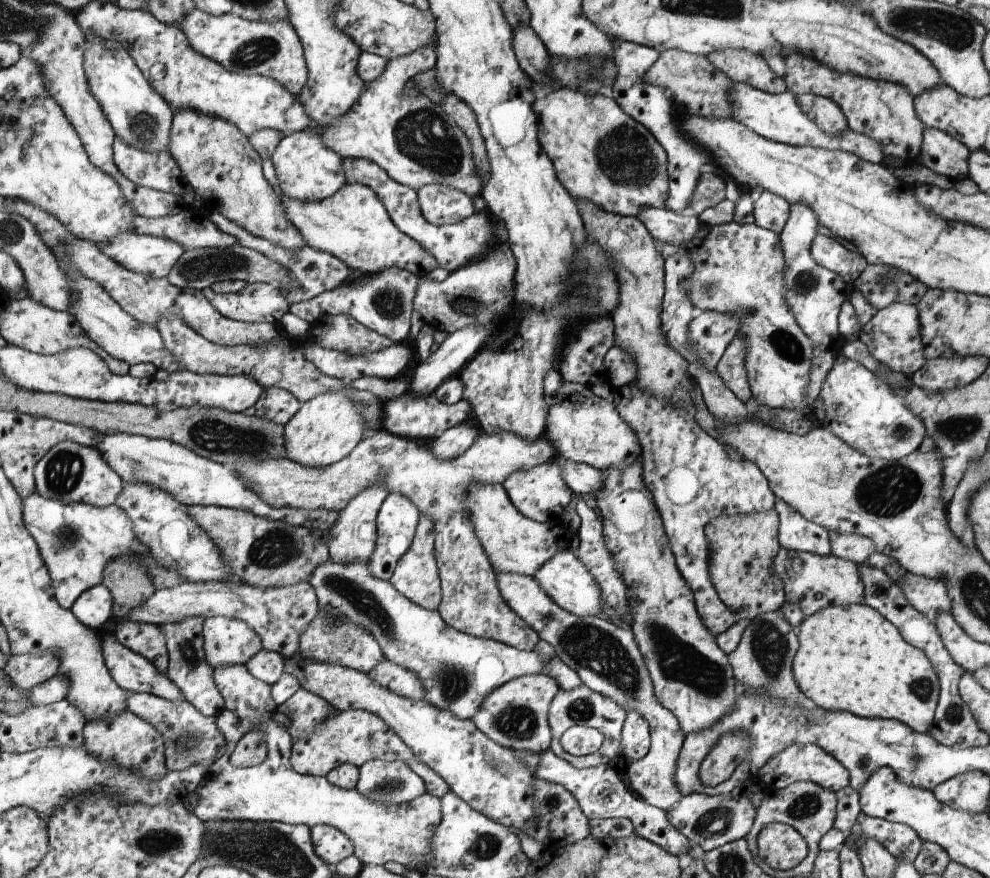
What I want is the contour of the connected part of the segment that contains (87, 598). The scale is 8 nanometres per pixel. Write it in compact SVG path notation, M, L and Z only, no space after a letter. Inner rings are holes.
M99 584L92 586L91 589L84 590L72 602L69 610L86 627L97 632L100 626L103 626L113 616L112 608L114 606L112 604L112 595L108 587Z

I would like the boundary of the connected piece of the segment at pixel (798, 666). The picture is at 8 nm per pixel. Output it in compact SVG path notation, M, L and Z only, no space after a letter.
M849 605L849 606L828 606L824 609L819 609L816 613L806 616L798 624L796 631L796 639L798 647L794 652L790 671L797 685L797 688L810 700L810 704L828 711L845 711L846 713L865 718L872 719L895 719L903 724L906 724L911 730L918 733L925 733L932 724L936 700L939 692L937 675L929 664L928 658L921 650L911 646L905 642L896 626L893 626L885 617L882 617L876 610L873 610L869 605Z

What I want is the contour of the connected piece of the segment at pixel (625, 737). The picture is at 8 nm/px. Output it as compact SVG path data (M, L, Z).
M627 711L620 732L620 754L623 764L643 758L649 745L648 722L638 712Z

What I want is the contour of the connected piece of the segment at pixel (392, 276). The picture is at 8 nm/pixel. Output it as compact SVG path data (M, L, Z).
M385 269L380 273L361 274L361 281L339 285L333 290L322 292L313 298L288 305L288 312L306 323L313 323L321 314L347 314L359 324L377 334L385 335L393 343L401 343L409 334L409 312L411 298L416 296L417 278L408 270Z

